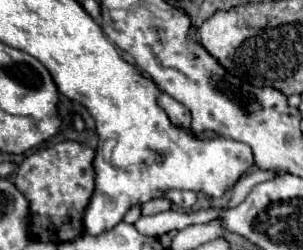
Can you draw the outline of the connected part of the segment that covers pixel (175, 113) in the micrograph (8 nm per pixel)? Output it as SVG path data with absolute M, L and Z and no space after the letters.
M160 93L158 103L160 103L162 109L168 113L168 117L170 117L172 123L176 123L176 125L180 125L180 127L184 127L184 129L190 129L192 115L190 115L190 111L188 111L184 105L180 105L180 101L176 101L174 97L170 97L168 93Z

